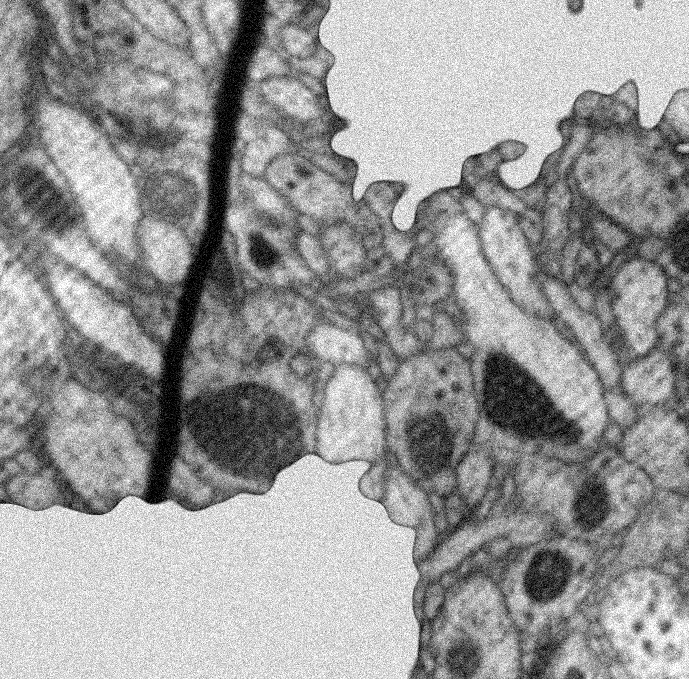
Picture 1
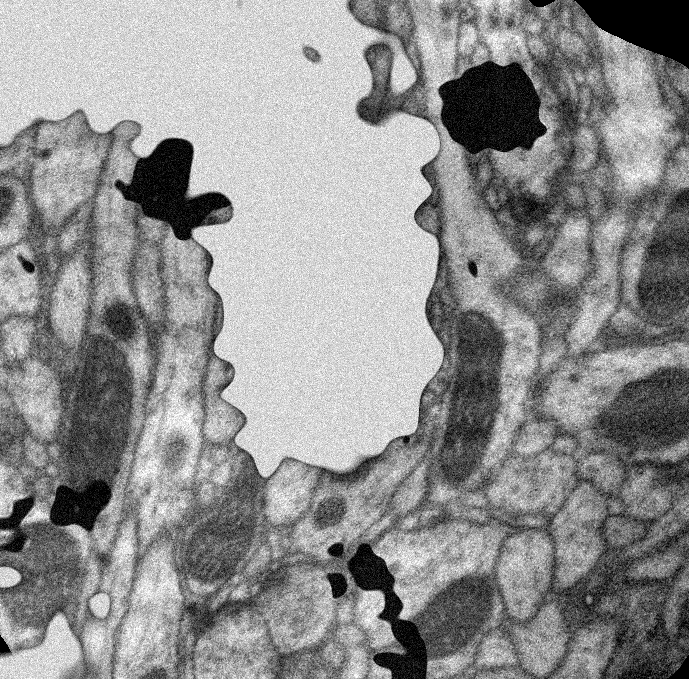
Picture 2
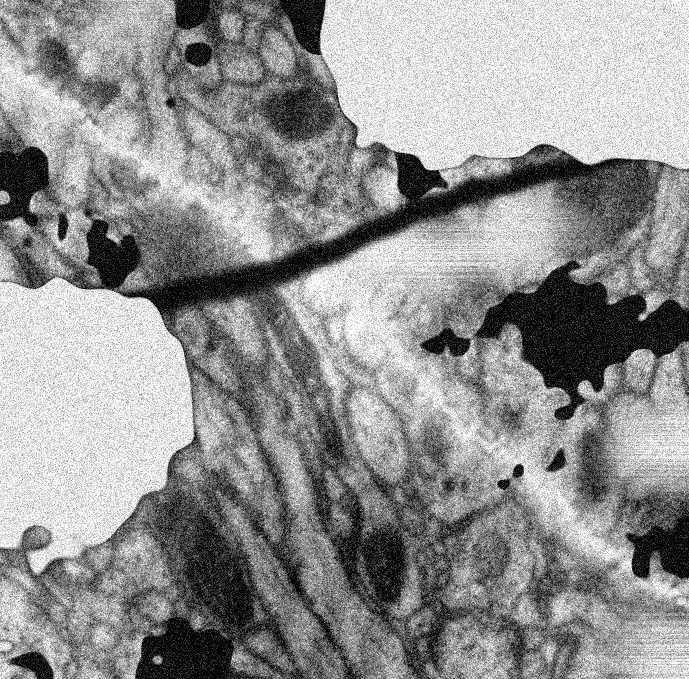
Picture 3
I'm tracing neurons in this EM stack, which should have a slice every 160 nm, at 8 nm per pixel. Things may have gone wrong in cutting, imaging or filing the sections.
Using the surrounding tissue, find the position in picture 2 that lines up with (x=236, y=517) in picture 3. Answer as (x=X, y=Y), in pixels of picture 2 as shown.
(x=142, y=435)

